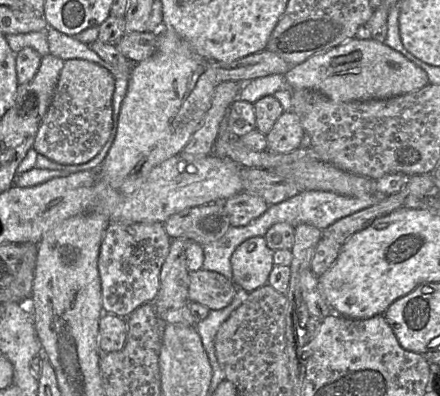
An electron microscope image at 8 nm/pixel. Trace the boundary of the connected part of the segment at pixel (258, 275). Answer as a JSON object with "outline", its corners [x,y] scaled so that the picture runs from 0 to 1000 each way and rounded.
{"outline":[[[573,598],[545,616],[525,646],[534,722],[570,740],[607,717],[623,672],[620,639],[600,598]]]}

